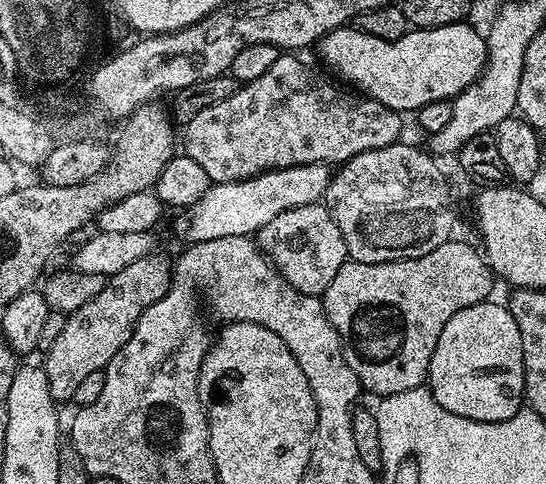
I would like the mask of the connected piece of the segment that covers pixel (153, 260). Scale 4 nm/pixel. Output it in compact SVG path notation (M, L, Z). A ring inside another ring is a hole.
M149 254L128 264L128 268L123 268L121 272L109 275L100 296L88 300L84 308L76 308L66 315L66 323L60 336L56 336L56 344L52 344L52 348L44 354L48 388L55 403L69 403L76 387L84 381L84 376L105 370L112 356L116 356L116 352L128 344L143 312L168 292L171 259L166 259L162 254Z

